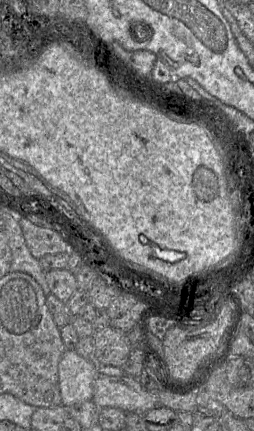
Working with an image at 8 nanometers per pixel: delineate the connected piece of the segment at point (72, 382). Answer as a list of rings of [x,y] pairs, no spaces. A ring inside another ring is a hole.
[[[66,350],[58,365],[59,389],[63,406],[91,401],[98,365],[75,350]]]

